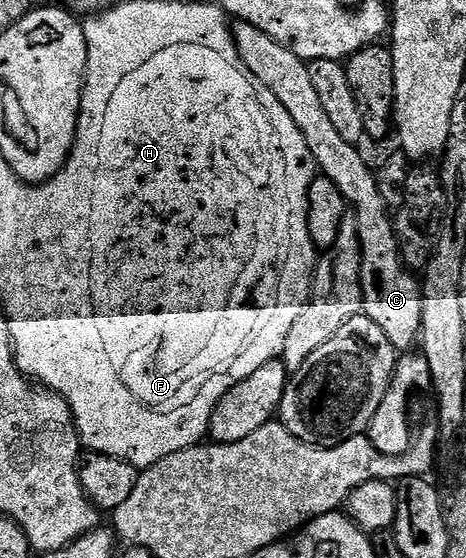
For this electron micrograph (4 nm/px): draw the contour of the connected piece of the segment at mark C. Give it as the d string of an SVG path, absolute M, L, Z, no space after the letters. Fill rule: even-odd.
M239 21L234 33L236 53L242 59L243 64L249 68L259 84L269 89L281 105L288 110L292 120L302 127L303 132L306 133L308 146L314 155L314 164L320 169L321 175L332 178L332 182L336 182L336 186L342 190L342 196L347 205L352 209L352 218L358 227L358 237L362 247L362 265L360 266L362 312L368 318L372 318L372 322L376 322L376 326L380 326L380 330L384 330L384 334L388 334L394 348L399 350L413 349L410 347L413 344L415 347L419 343L422 331L422 285L419 277L402 261L402 251L398 245L398 235L394 229L392 212L386 207L384 198L378 192L377 183L362 184L362 176L358 172L364 171L366 164L362 161L361 154L348 142L344 142L344 138L340 138L340 134L336 134L336 126L332 126L332 122L328 122L328 114L324 114L324 106L320 106L320 98L317 97L316 88L312 83L307 61L302 60L298 55L292 53L290 48L284 47L282 43L276 42L270 35L264 34L262 30L250 23Z

